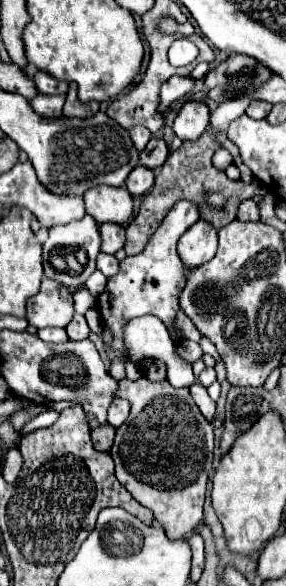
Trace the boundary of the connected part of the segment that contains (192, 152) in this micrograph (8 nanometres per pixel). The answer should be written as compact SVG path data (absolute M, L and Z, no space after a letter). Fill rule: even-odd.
M210 129L196 141L184 141L180 149L172 151L170 157L166 159L166 163L156 171L156 183L152 187L152 191L144 197L142 207L138 211L138 215L132 219L132 223L126 227L126 245L124 251L126 255L138 255L148 239L154 235L154 231L158 229L158 225L162 223L162 219L166 217L166 213L172 209L172 205L176 205L176 201L186 199L192 201L194 205L198 205L198 213L202 221L210 221L216 229L228 225L230 221L236 219L236 211L238 205L246 199L252 199L254 195L266 195L268 191L264 189L264 185L260 185L260 181L252 181L252 183L242 183L242 181L230 181L226 177L224 171L218 171L212 165L212 155L220 145L214 141L214 135L210 133ZM204 193L222 193L228 199L228 205L222 211L212 211L206 203L204 203Z

